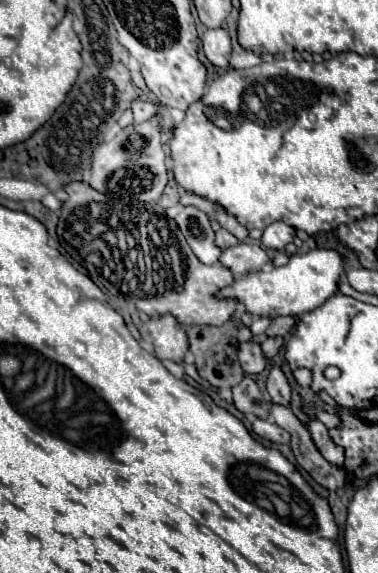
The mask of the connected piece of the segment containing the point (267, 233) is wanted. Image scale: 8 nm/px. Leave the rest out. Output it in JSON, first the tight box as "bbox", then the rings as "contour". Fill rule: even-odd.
{"bbox":[262,221,296,251],"contour":[[[276,221],[276,223],[272,223],[272,225],[268,225],[268,227],[264,229],[262,243],[264,243],[266,247],[272,247],[272,249],[282,251],[288,243],[292,243],[294,235],[296,235],[296,229],[294,229],[294,227],[286,225],[284,221]]]}

